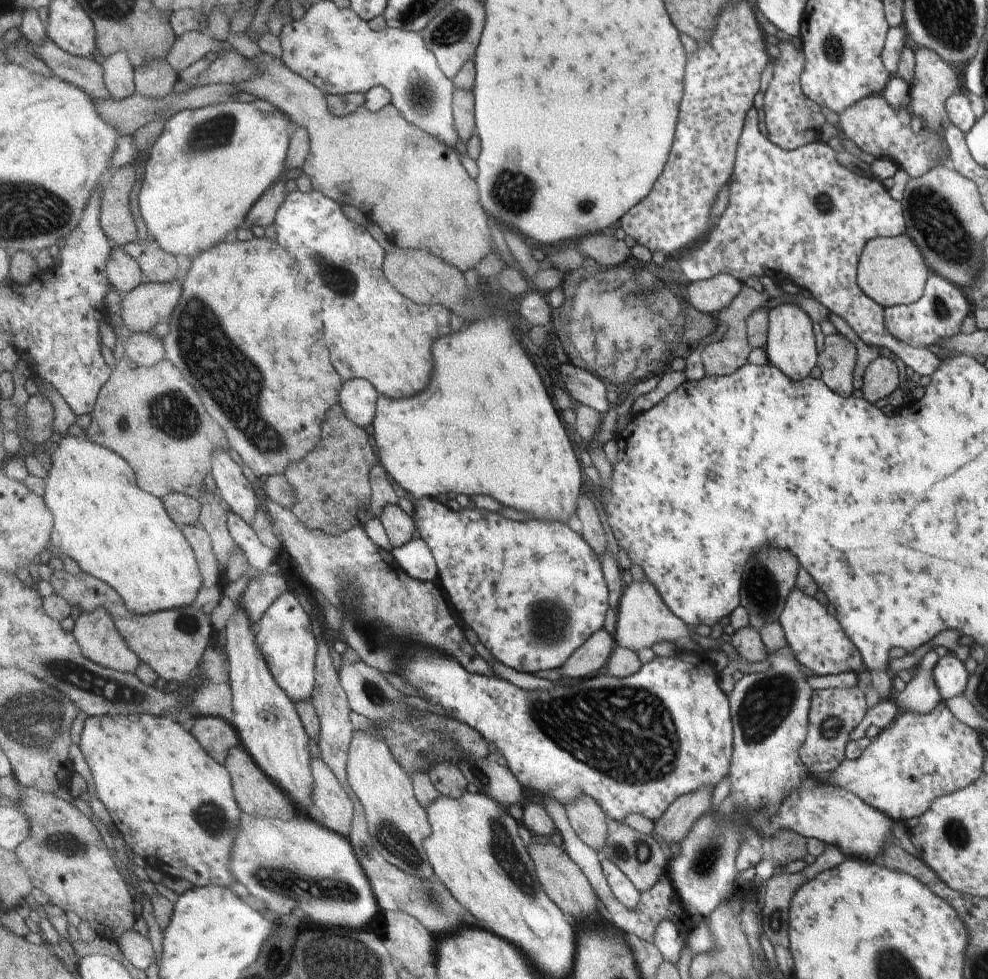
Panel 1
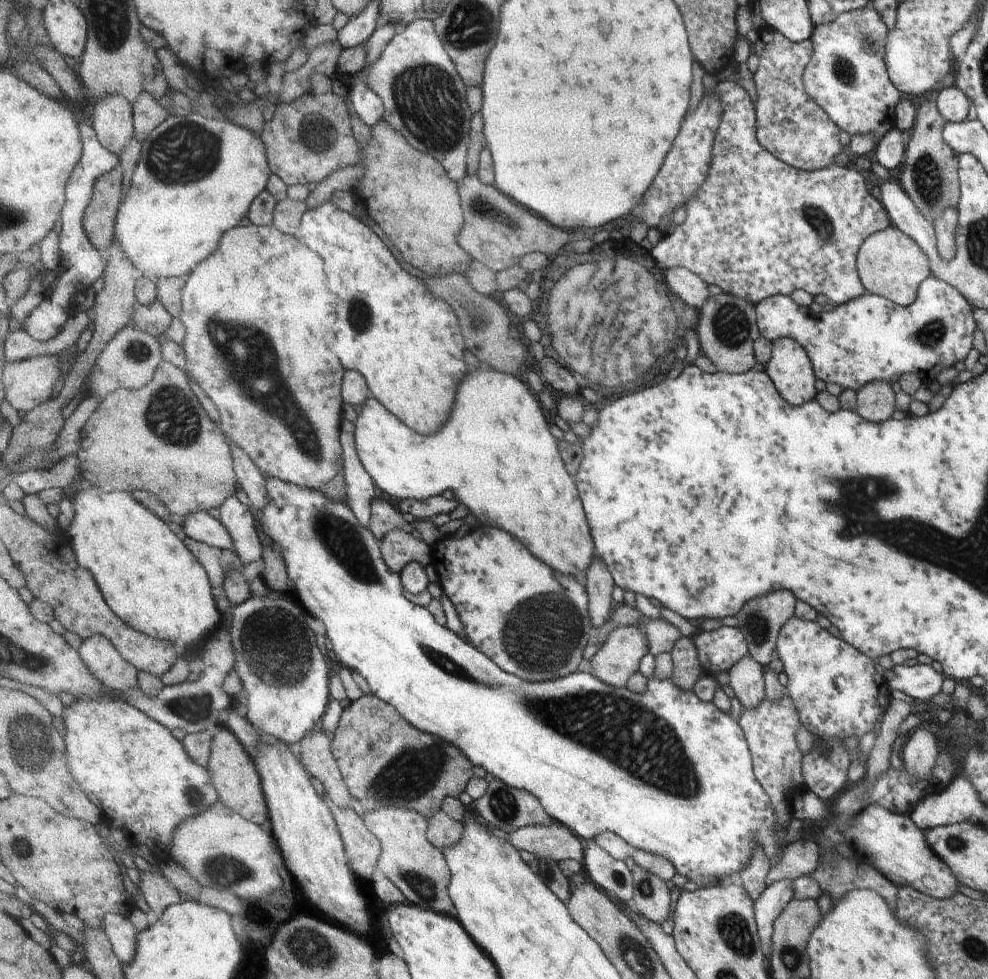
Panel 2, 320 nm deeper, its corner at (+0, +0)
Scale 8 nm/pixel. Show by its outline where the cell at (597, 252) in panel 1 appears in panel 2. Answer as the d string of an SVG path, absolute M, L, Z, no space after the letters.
M467 173L458 186L465 222L458 243L475 261L487 265L496 273L521 267L522 258L529 252L561 253L563 245L571 241L569 231L559 230L547 219L537 218L532 210L506 195L499 187L484 183L478 174Z

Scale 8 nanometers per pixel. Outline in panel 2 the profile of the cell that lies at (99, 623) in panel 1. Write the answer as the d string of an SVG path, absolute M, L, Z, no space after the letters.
M103 635L88 638L80 648L87 668L113 692L137 689L138 668L135 668Z

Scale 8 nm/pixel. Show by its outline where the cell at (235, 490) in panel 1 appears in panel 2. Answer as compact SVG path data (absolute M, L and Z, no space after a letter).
M231 495L220 506L220 521L231 533L234 542L234 550L241 557L241 560L250 565L263 560L261 556L261 538L257 532L257 522L255 516L251 514L253 506L247 506Z

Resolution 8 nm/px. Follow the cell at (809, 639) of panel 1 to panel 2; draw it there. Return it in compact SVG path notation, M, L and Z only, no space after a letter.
M795 616L788 618L783 626L778 630L777 647L775 652L779 660L781 660L782 672L785 673L787 678L786 690L787 696L790 698L794 709L797 711L797 716L800 722L800 726L807 732L810 732L814 737L818 737L823 741L830 741L831 739L845 739L845 738L860 738L865 732L873 732L873 730L879 728L882 716L885 709L889 704L888 688L885 680L874 669L874 663L870 658L867 658L864 654L861 654L858 650L855 650L850 644L847 644L843 640L839 640L833 636L827 629L819 627L819 625L813 621L806 621Z

